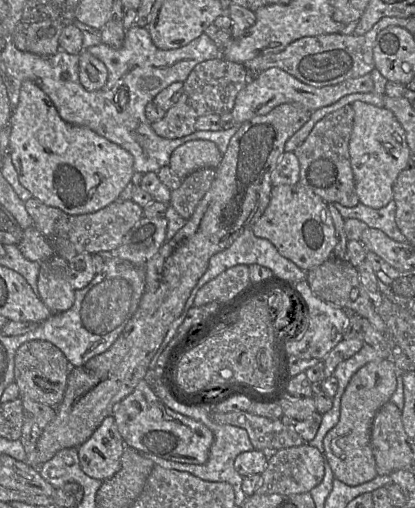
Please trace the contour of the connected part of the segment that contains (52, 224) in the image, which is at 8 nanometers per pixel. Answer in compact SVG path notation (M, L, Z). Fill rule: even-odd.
M33 197L25 202L25 209L32 218L34 226L46 238L55 253L68 262L83 252L97 254L114 251L122 243L125 235L144 216L140 205L132 200L120 199L96 212L81 215L67 214Z

